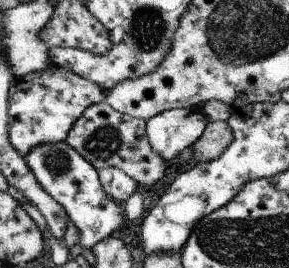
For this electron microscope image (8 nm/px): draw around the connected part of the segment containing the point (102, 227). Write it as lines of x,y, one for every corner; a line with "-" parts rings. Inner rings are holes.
66,141
40,143
28,149
23,159
37,183
65,210
79,231
79,245
89,249
108,237
124,220
121,205
102,192
97,170

